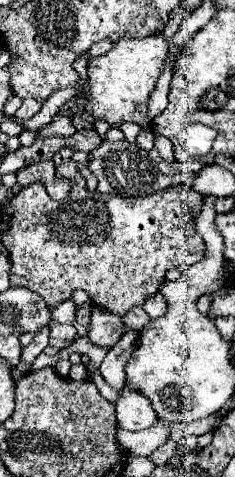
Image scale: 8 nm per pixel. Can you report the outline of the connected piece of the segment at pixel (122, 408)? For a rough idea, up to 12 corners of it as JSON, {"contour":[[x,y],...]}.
{"contour":[[128,383],[118,393],[118,425],[128,431],[158,421],[150,399]]}

